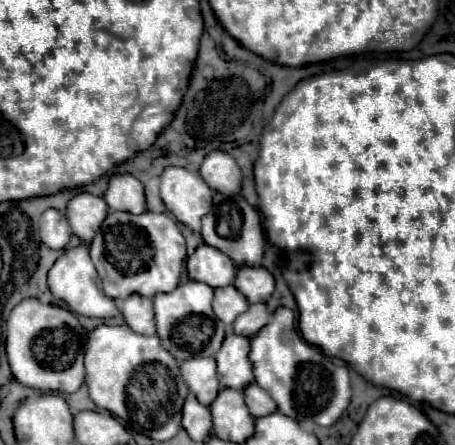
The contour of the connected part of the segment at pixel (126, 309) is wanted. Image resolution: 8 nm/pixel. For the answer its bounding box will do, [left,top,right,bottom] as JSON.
[121,293,155,335]

